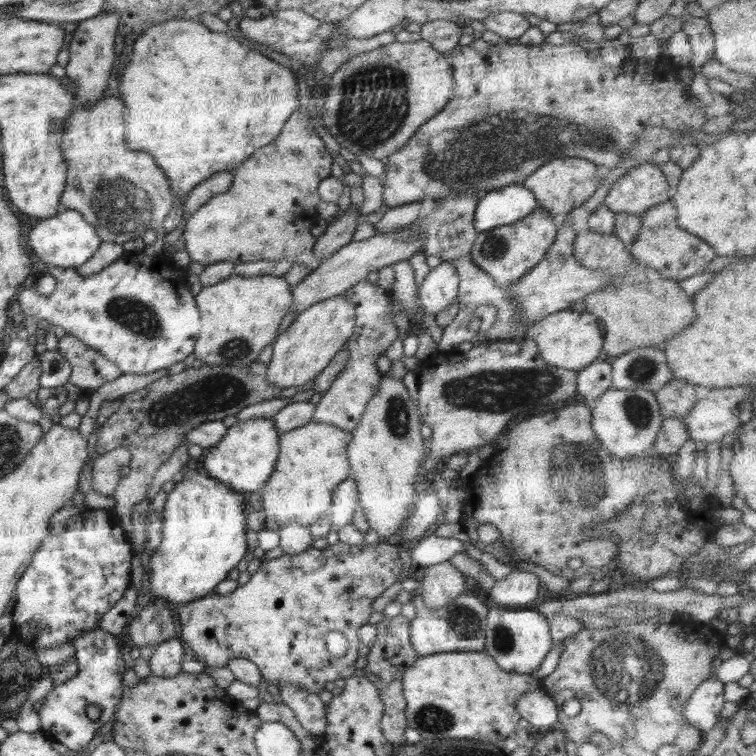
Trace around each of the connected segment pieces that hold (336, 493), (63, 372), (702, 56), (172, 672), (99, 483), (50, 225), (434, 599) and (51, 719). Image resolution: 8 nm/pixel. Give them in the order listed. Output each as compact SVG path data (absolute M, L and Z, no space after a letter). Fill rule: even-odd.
M349 476L333 490L330 508L327 512L331 520L331 529L337 532L352 520L354 511L359 506L359 496L356 481Z
M46 350L36 356L39 360L41 373L39 386L42 388L54 388L64 386L71 375L70 363L57 351Z
M690 17L683 22L682 31L690 38L694 58L691 59L691 68L694 73L700 73L702 66L714 57L714 37L709 22L701 17Z
M174 636L153 645L153 651L149 660L151 674L160 677L173 677L182 673L181 660L184 654L183 641Z
M118 447L98 455L92 465L92 488L103 495L113 495L119 483L120 469L129 466L132 453L126 447Z
M62 208L58 214L38 222L28 235L28 246L50 267L77 267L84 264L103 243L94 226L77 210Z
M448 561L429 566L419 588L423 603L431 609L446 606L464 592L467 579L467 576Z
M100 628L88 632L81 630L72 642L77 652L74 658L78 663L76 676L54 687L44 698L44 705L37 710L41 731L52 741L68 746L78 754L86 751L97 728L110 724L123 695L122 677L129 669L130 662L126 649L119 646L116 639L114 635ZM90 704L98 704L102 710L100 719L96 722L86 716L86 707Z

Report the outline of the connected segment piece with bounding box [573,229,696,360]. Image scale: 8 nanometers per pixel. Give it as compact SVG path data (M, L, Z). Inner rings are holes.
M590 229L580 231L573 244L573 255L578 264L588 269L603 269L612 273L614 282L600 292L588 294L581 302L586 311L604 322L606 328L603 348L610 360L642 346L662 349L670 338L682 334L685 326L696 320L692 296L686 295L679 282L662 277L624 250L625 242L614 234Z

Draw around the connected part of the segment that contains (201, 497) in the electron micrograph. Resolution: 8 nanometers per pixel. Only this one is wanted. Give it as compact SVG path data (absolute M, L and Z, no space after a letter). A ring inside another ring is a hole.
M183 471L174 488L167 493L160 517L163 523L160 546L146 554L145 558L145 563L150 564L150 570L146 570L145 573L145 580L153 597L160 598L162 603L172 602L181 606L209 595L215 586L226 579L228 572L234 570L234 567L245 558L249 549L246 543L246 515L243 492L231 489L204 471Z

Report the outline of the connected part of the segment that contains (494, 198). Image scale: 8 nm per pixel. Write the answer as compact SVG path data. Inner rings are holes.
M516 183L487 192L476 205L473 223L476 232L484 234L498 226L520 221L532 211L546 210L524 184Z

